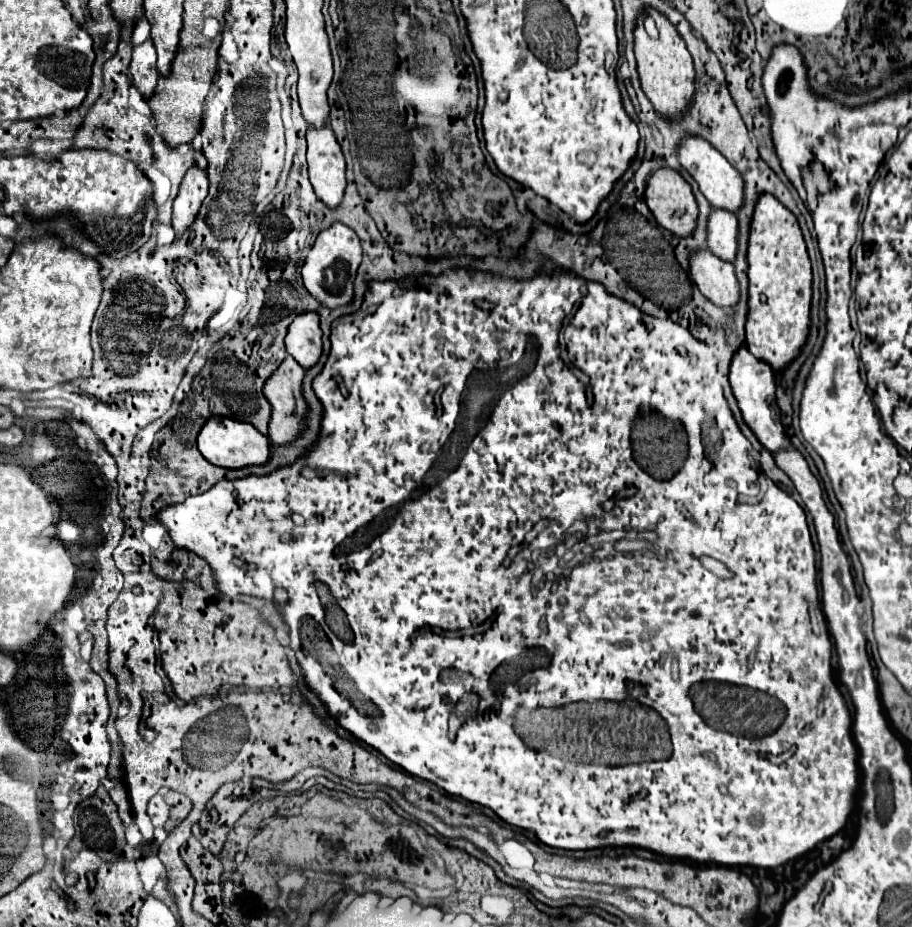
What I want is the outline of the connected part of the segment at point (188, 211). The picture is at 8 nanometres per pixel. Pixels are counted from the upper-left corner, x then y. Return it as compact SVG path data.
M192 166L186 172L186 176L180 184L180 192L174 200L172 228L176 232L176 238L180 238L192 226L206 194L208 194L208 176L198 166Z

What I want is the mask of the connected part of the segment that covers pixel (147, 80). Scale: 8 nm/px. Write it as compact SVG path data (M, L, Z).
M144 42L132 50L132 62L130 62L130 84L138 88L138 92L148 100L154 92L158 80L156 70L156 50L152 42Z

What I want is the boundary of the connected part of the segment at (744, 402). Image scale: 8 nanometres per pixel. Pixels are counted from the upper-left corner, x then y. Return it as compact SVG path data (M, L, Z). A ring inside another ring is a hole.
M742 348L742 350L738 350L738 354L734 356L732 366L730 366L730 386L732 386L734 398L738 400L738 408L742 412L744 422L754 432L758 442L770 454L786 450L790 446L790 442L788 442L786 430L784 430L782 420L780 420L780 408L776 404L774 370L768 364L764 364L762 360L758 360L754 354L750 354L748 348Z

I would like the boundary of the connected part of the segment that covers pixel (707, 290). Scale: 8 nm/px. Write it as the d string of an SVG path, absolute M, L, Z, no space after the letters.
M702 250L690 258L690 268L694 284L712 304L722 308L732 308L738 304L740 286L730 262L722 262L708 250Z

